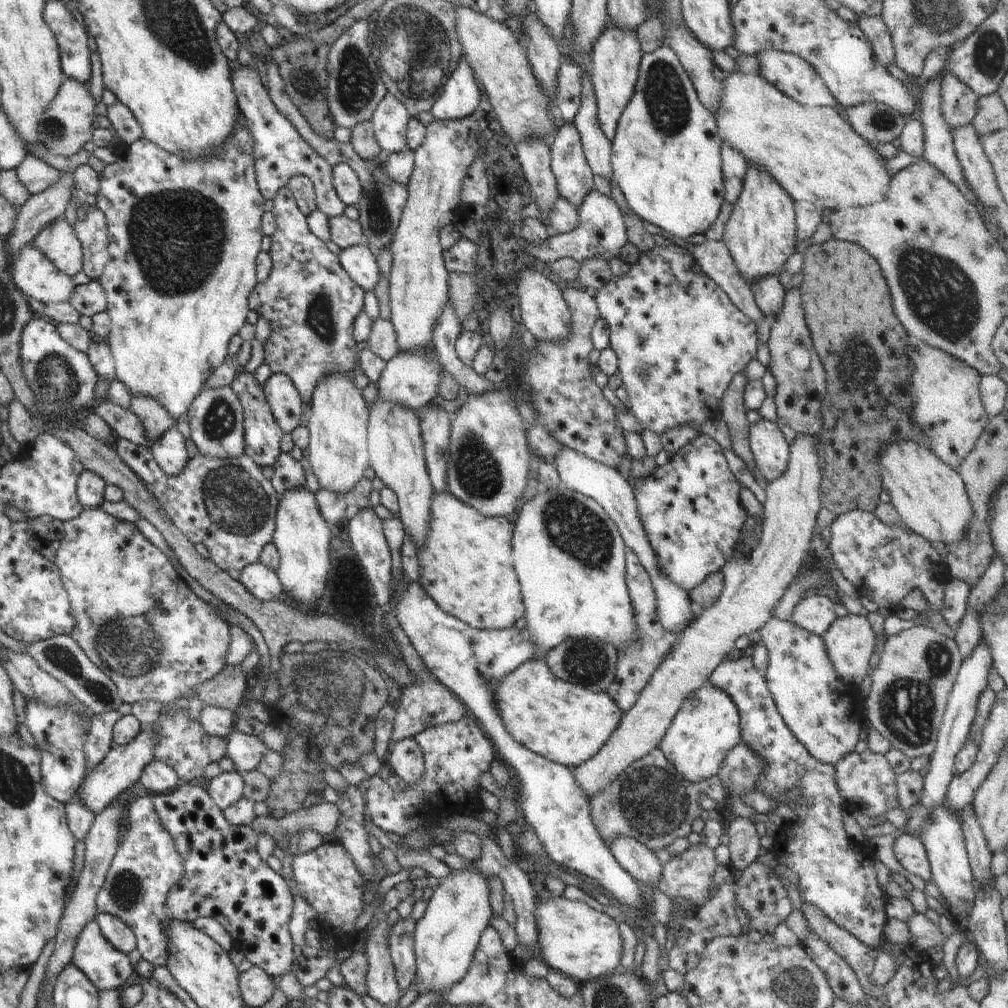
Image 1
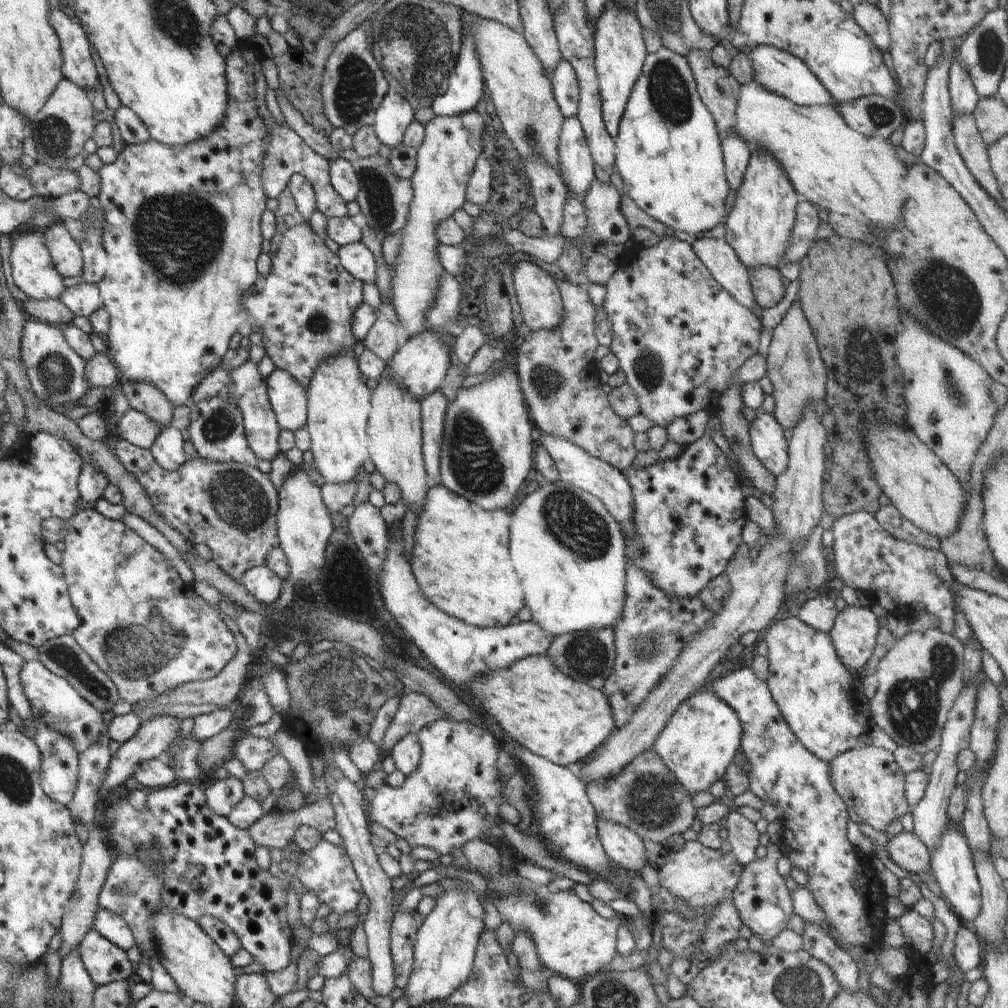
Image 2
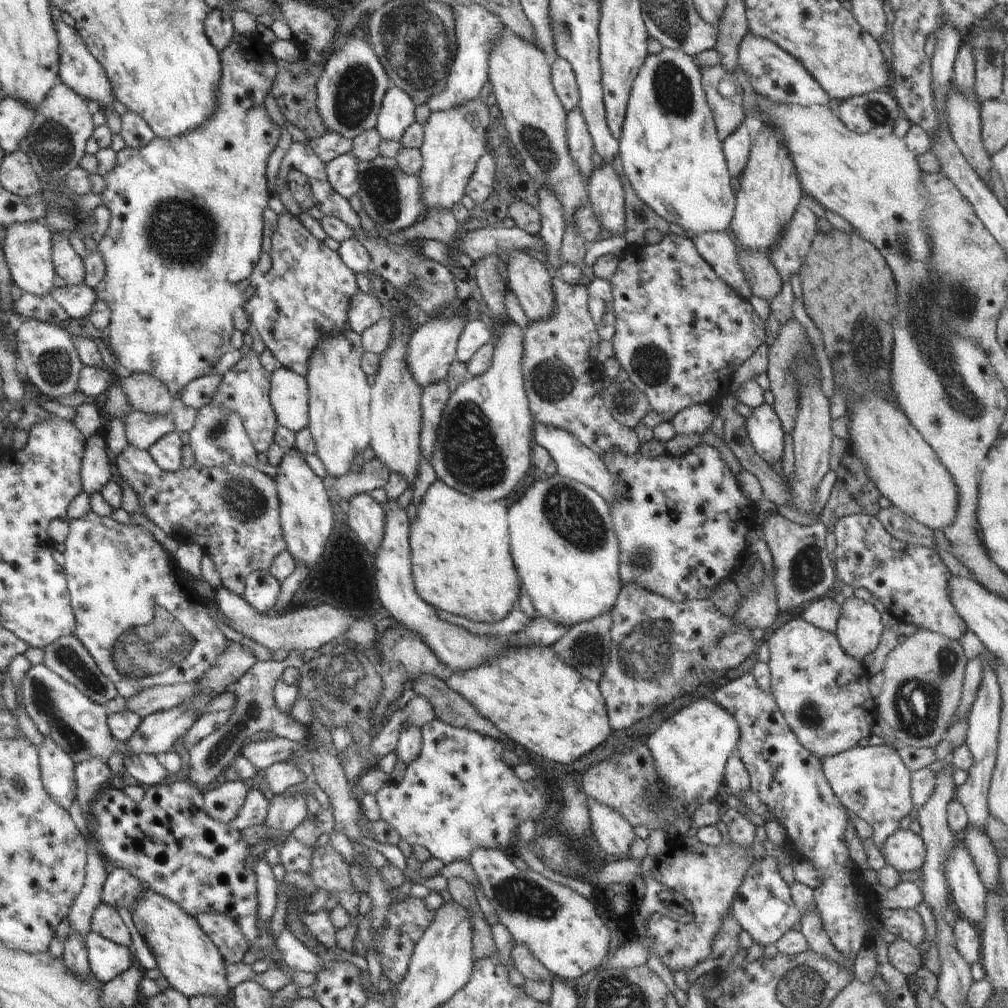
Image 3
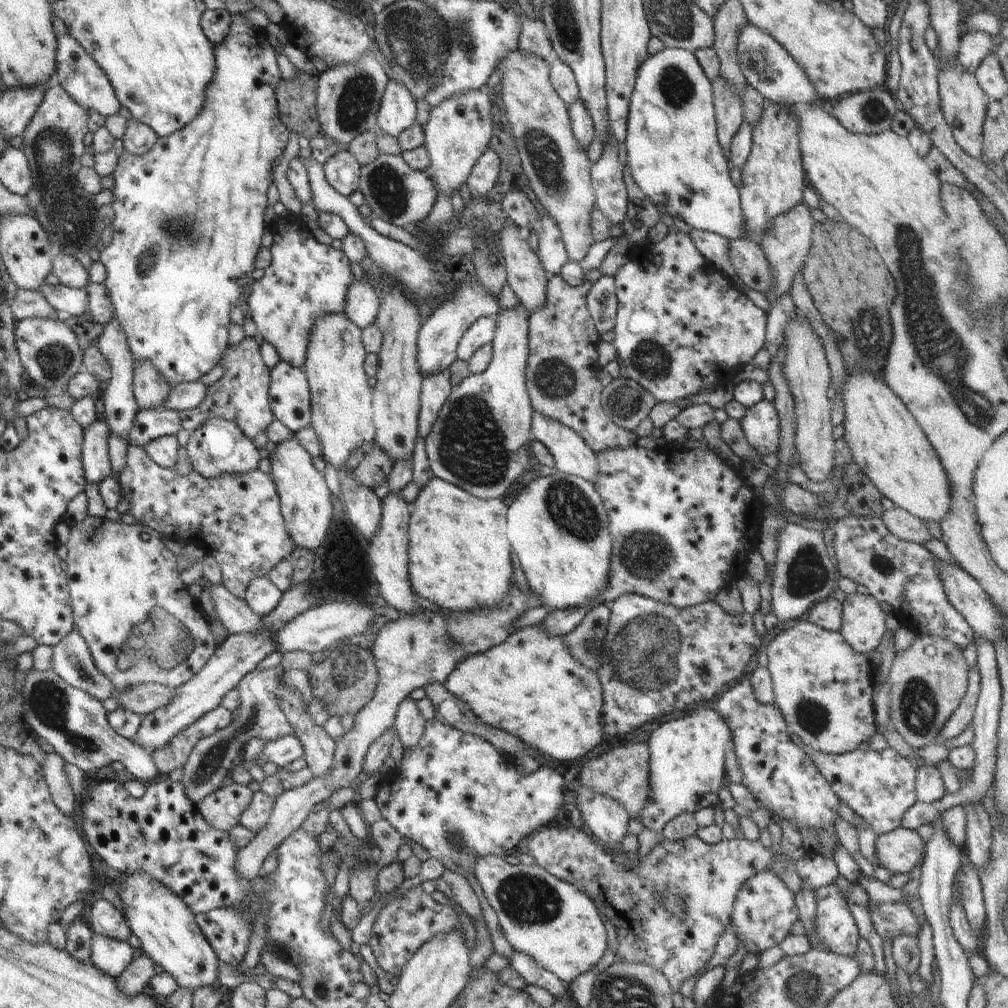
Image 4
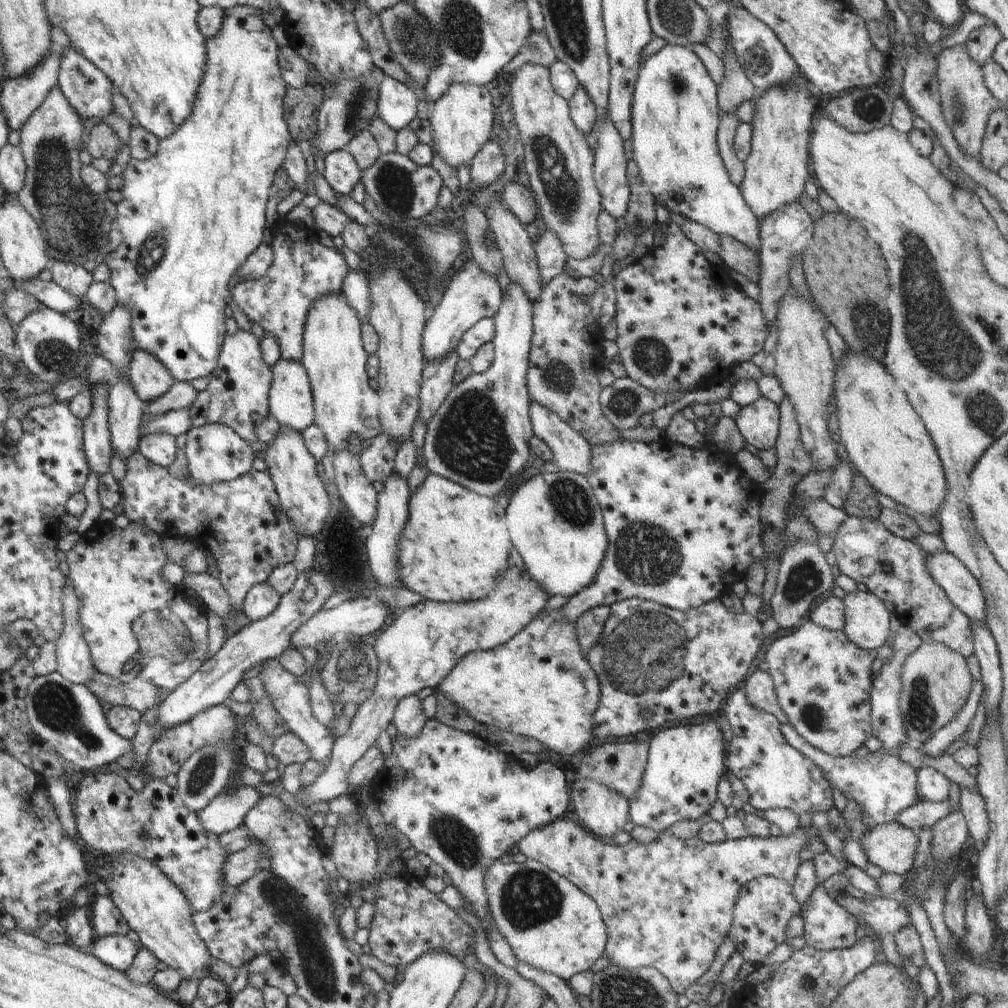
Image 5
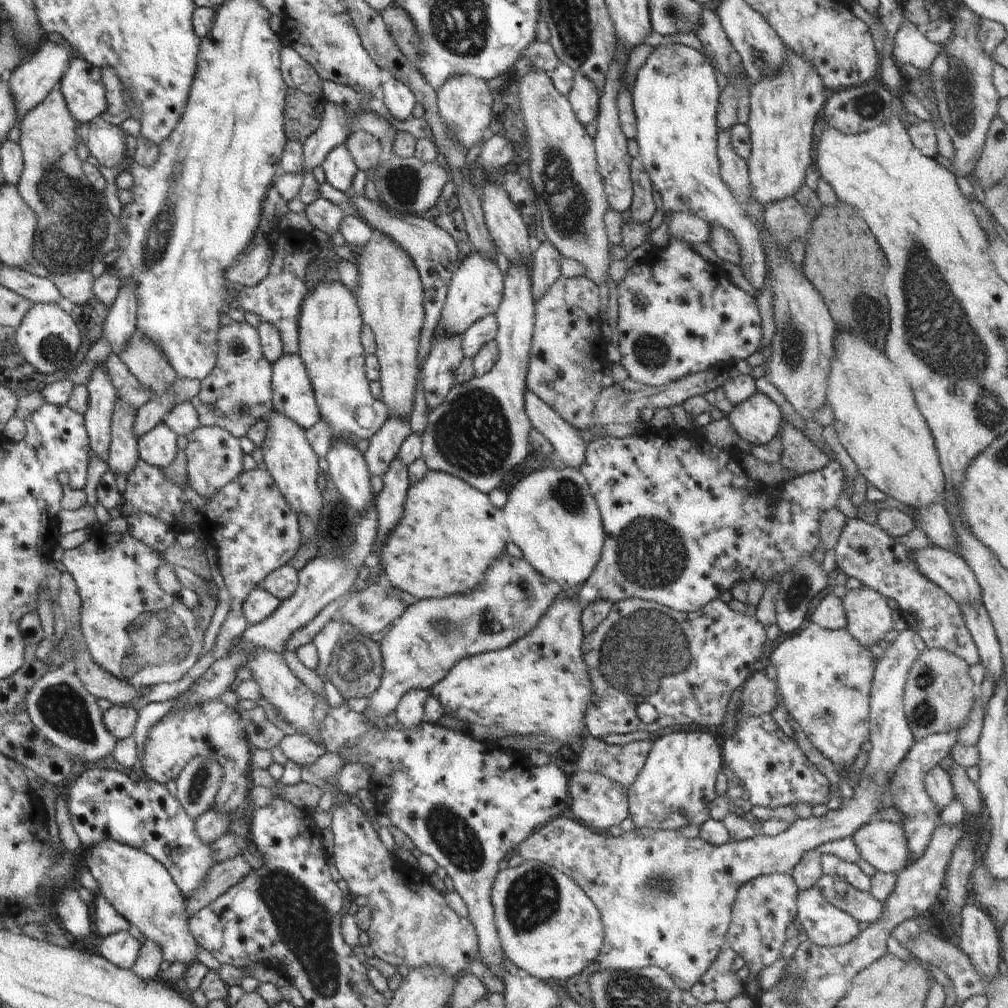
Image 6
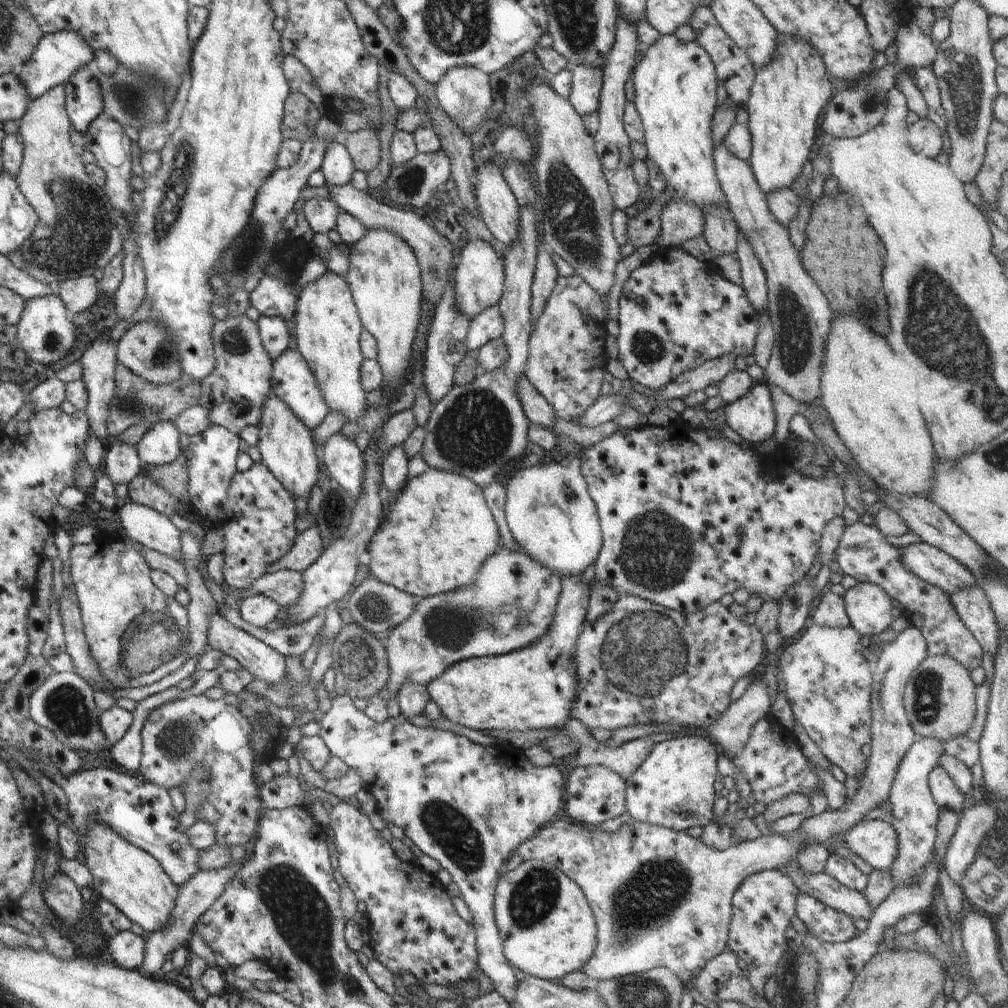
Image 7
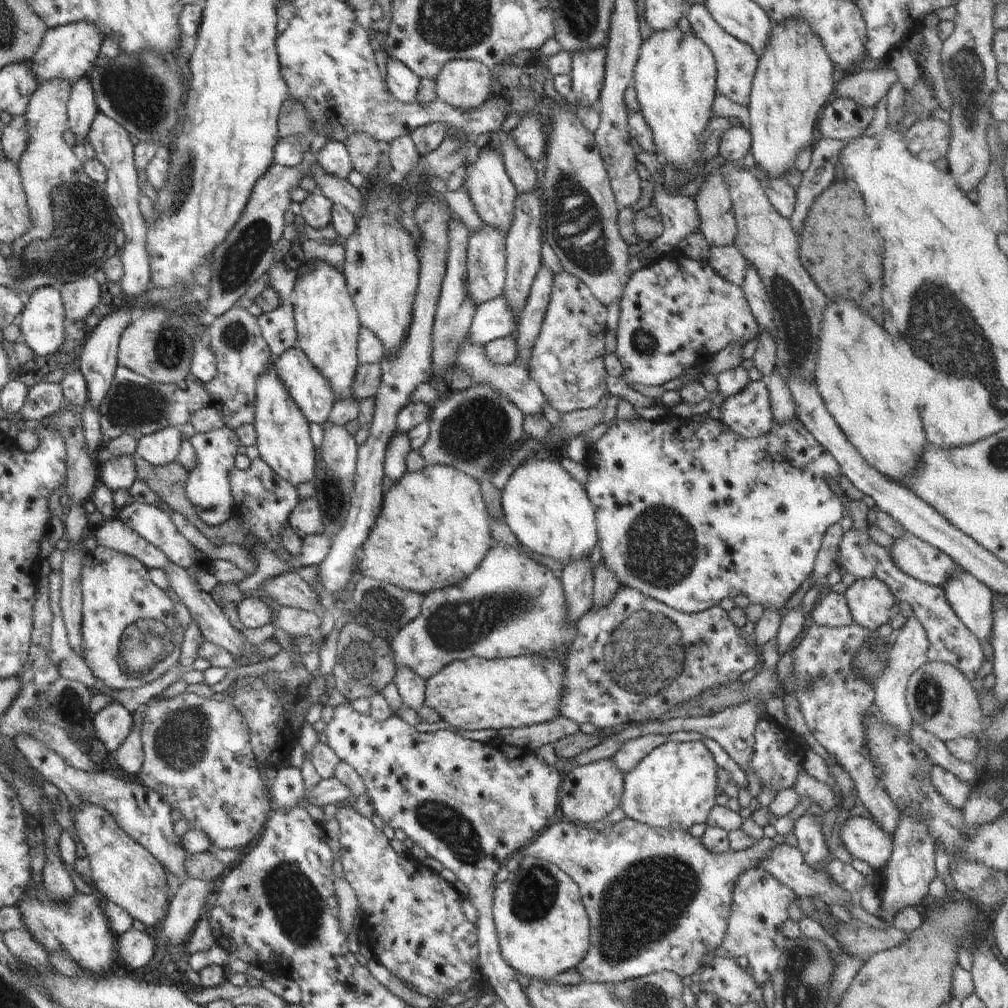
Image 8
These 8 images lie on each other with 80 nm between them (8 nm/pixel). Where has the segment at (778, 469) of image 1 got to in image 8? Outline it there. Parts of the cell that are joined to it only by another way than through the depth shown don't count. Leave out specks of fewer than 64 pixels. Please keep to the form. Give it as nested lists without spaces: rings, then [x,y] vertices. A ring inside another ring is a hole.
[[[750,381],[740,392],[726,397],[721,406],[722,423],[728,425],[728,429],[737,432],[741,437],[755,437],[770,432],[774,422],[769,390],[767,386],[760,381]]]

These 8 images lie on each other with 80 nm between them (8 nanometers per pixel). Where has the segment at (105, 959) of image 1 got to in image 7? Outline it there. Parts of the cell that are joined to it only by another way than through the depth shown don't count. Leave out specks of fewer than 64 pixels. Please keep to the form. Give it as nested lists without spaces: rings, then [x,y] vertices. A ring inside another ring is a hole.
[[[122,931],[106,939],[105,956],[128,970],[139,970],[145,950],[146,941],[132,931]]]

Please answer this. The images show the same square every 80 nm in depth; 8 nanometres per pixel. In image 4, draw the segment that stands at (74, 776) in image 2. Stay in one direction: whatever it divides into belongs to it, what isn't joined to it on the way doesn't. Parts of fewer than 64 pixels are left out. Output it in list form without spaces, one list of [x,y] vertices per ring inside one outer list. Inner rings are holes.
[[[58,752],[44,756],[41,773],[44,776],[52,801],[69,817],[75,817],[75,797],[69,778],[64,770],[66,762]]]

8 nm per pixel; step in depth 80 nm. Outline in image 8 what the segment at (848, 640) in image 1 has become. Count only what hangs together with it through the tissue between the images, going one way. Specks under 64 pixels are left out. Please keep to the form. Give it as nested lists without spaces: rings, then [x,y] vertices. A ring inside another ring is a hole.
[[[871,576],[869,579],[856,579],[844,593],[853,622],[868,630],[876,630],[888,624],[895,617],[892,606],[896,603],[895,596],[882,581]]]

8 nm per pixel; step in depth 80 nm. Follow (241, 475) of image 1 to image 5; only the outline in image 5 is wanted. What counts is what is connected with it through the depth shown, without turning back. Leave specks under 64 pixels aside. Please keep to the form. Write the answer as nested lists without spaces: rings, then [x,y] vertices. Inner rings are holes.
[[[139,450],[125,463],[127,466],[126,476],[120,482],[123,513],[128,517],[130,523],[146,525],[162,537],[184,537],[208,549],[213,554],[218,563],[218,572],[220,572],[218,580],[232,602],[232,612],[223,619],[226,624],[226,634],[228,637],[236,634],[243,628],[242,624],[246,625],[248,621],[242,614],[242,606],[250,588],[256,584],[267,582],[274,568],[292,563],[299,540],[294,526],[290,524],[290,520],[284,514],[269,474],[253,469],[252,472],[228,480],[228,482],[216,482],[216,484],[208,486],[199,485],[192,478],[180,480],[173,477],[167,468],[162,468],[162,466],[146,460]]]

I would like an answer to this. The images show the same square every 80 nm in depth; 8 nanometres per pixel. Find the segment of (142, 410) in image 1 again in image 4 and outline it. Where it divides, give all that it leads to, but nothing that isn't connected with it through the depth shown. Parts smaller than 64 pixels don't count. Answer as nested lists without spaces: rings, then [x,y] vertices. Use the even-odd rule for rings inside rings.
[[[148,362],[133,366],[132,392],[139,409],[158,409],[170,396],[168,380]]]

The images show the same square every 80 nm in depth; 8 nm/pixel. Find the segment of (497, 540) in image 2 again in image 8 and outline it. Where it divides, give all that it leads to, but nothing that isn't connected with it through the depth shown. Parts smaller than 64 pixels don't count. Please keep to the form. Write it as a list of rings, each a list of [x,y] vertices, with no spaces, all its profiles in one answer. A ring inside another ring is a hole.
[[[427,464],[416,472],[406,471],[384,494],[381,511],[361,546],[364,558],[360,561],[360,573],[423,595],[458,585],[476,570],[478,563],[495,544],[490,534],[488,515],[478,481],[465,472],[439,464]]]

